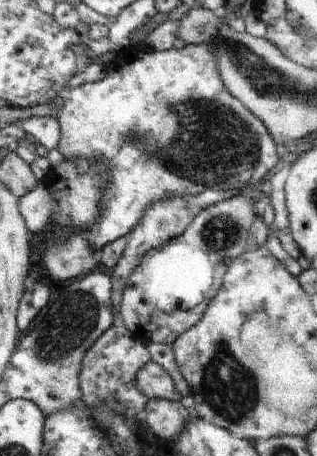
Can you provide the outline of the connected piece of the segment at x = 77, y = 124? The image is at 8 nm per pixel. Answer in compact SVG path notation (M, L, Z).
M186 44L183 48L175 48L168 50L154 50L148 46L131 46L124 50L119 50L115 58L106 64L106 77L104 79L89 82L86 81L79 87L63 88L60 95L51 101L54 105L58 105L58 123L60 126L60 141L58 141L58 151L64 155L65 159L72 159L74 163L78 163L80 159L86 159L90 163L96 165L104 165L108 169L106 173L106 183L108 187L104 187L104 199L100 199L102 203L102 211L98 221L85 230L83 236L86 240L90 240L89 245L94 250L98 250L116 239L125 236L140 221L140 217L144 215L144 211L148 209L148 205L174 197L174 195L197 195L206 189L248 189L254 181L260 182L266 179L269 170L278 163L278 155L276 155L276 144L266 129L264 123L260 121L243 103L240 103L236 97L228 91L227 87L220 79L220 71L218 71L218 63L216 55L214 55L214 47L206 45Z

